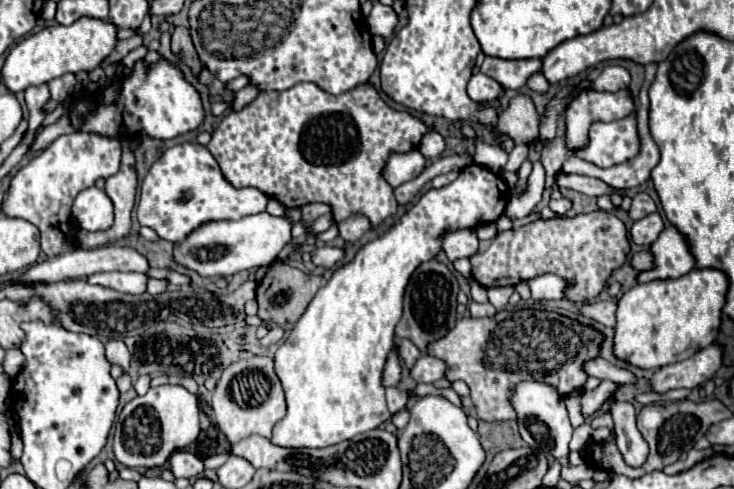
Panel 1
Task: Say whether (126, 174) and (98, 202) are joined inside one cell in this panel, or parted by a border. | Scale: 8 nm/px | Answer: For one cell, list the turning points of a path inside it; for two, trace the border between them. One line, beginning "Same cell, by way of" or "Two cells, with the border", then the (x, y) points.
Two cells, with the border (77, 229), (87, 230), (90, 232), (97, 232), (109, 230), (114, 225), (114, 203), (104, 190)

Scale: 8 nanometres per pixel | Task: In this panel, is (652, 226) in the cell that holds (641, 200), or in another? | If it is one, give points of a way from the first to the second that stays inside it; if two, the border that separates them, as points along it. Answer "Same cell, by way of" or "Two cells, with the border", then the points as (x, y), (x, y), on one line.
Two cells, with the border (635, 221), (645, 218), (646, 216), (648, 216), (648, 214), (653, 214), (654, 212), (657, 212)

